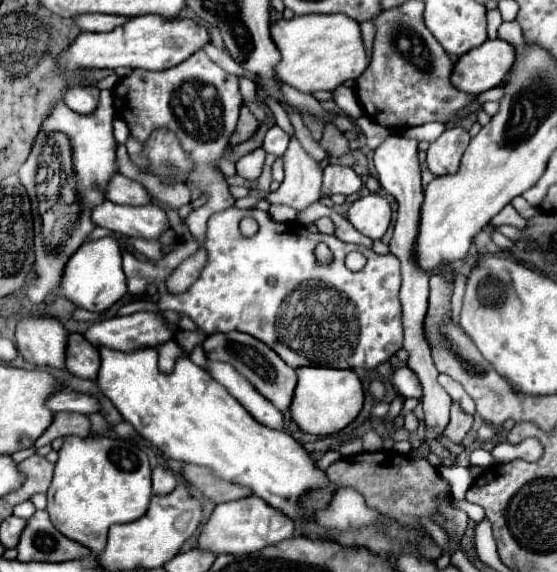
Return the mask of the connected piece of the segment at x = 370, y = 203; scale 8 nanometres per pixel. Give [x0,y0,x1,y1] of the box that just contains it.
[348,194,392,240]

